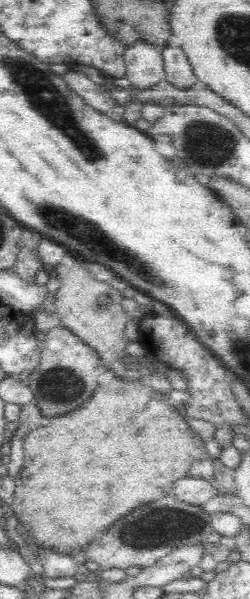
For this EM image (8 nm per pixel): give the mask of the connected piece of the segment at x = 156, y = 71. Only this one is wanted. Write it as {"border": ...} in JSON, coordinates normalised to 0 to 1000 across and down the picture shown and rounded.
{"border":[[[556,68],[512,77],[496,87],[500,130],[528,147],[588,150],[656,132],[656,107],[636,77]]]}

